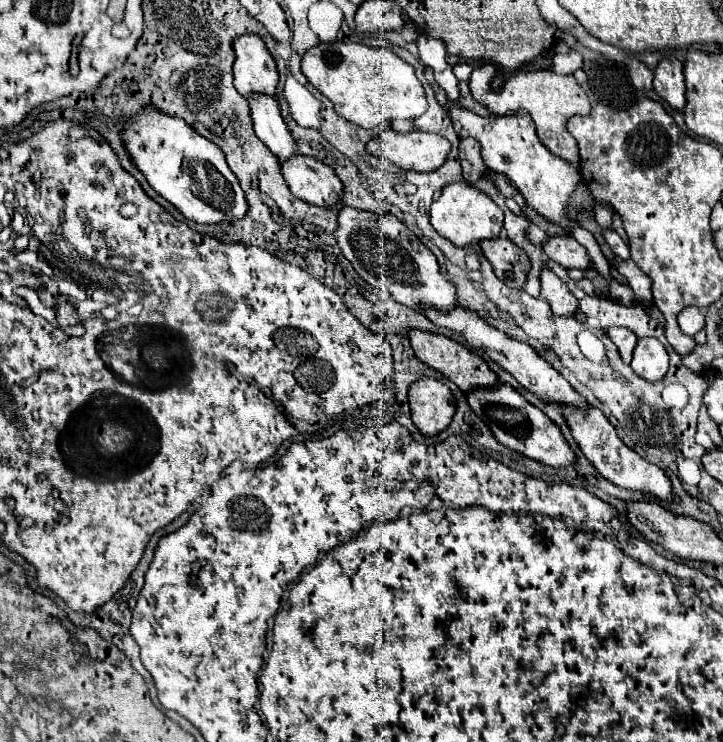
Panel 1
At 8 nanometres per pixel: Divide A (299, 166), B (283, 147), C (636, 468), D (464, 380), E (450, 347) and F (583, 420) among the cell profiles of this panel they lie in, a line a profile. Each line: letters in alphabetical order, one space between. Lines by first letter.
A
B
C F
D E

